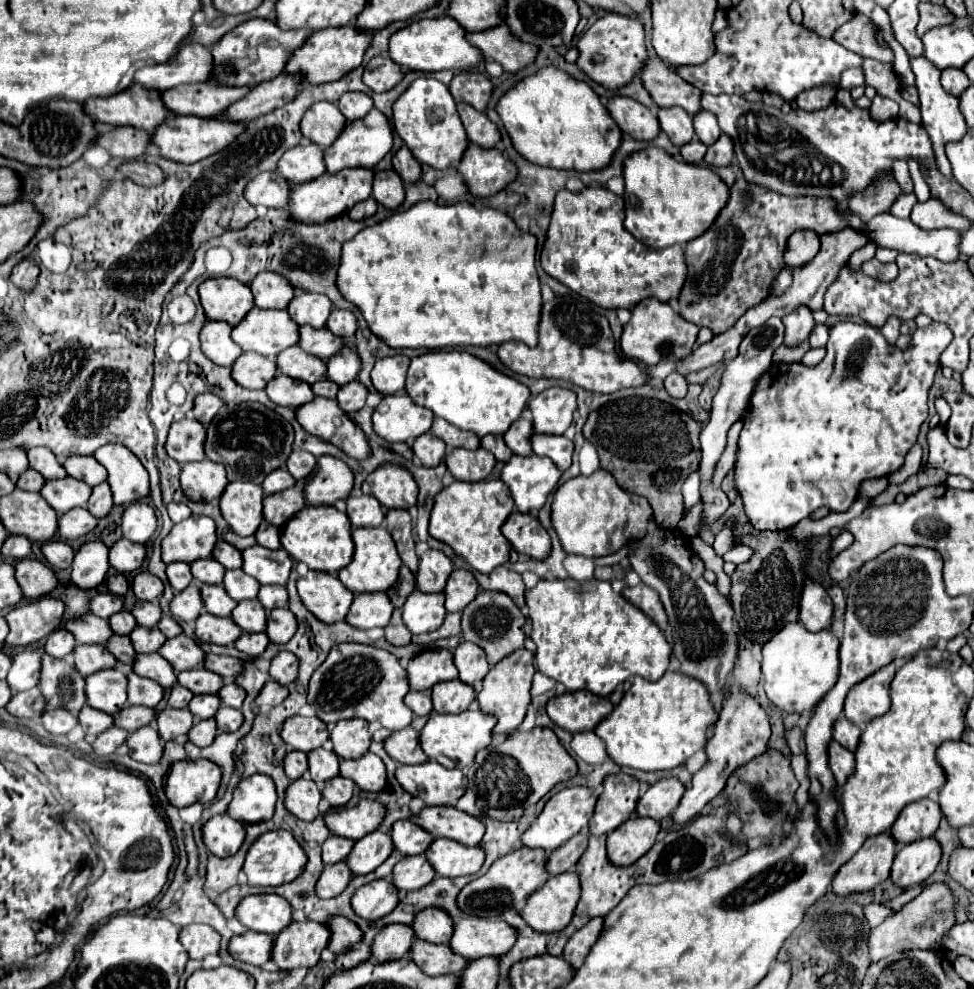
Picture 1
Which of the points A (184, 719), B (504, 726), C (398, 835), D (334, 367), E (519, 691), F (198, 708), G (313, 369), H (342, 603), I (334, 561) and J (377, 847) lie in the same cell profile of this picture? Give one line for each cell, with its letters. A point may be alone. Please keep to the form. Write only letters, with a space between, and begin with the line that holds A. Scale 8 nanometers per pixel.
A
B E
C
D
F
G
H
I
J

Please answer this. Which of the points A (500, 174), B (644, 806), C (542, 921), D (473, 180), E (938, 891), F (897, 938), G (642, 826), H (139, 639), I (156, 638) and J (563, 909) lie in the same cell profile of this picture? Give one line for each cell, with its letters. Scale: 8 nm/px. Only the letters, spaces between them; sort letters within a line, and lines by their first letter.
A D
B
C J
E F
G
H I

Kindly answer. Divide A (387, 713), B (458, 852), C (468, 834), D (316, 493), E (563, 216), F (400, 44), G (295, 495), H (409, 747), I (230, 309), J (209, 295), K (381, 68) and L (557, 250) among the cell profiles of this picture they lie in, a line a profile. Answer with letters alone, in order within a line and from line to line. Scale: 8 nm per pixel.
A
B
C
D
E L
F
G
H
I J
K

